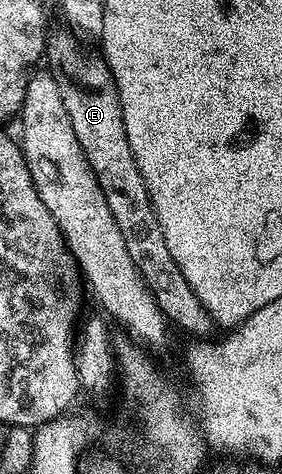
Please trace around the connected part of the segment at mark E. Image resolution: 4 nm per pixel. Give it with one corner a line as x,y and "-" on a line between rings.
52,53
49,57
57,76
63,82
74,84
66,82
62,85
64,107
68,111
68,119
72,119
72,131
76,131
76,139
80,139
80,147
96,175
96,183
100,191
104,191
104,199
108,199
108,211
112,211
112,219
116,219
116,227
120,227
120,235
124,235
124,247
128,247
132,263
136,263
167,322
171,326
179,325
186,333
195,333
195,338
205,338
209,334
206,332
215,328
214,320
200,299
196,299
188,279
180,275
176,259
172,259
172,251
168,251
168,243
164,243
164,231
160,231
148,187
136,167
132,147
128,147
118,88
114,85
110,68
98,55
93,57
90,53
82,53
74,58
70,53

